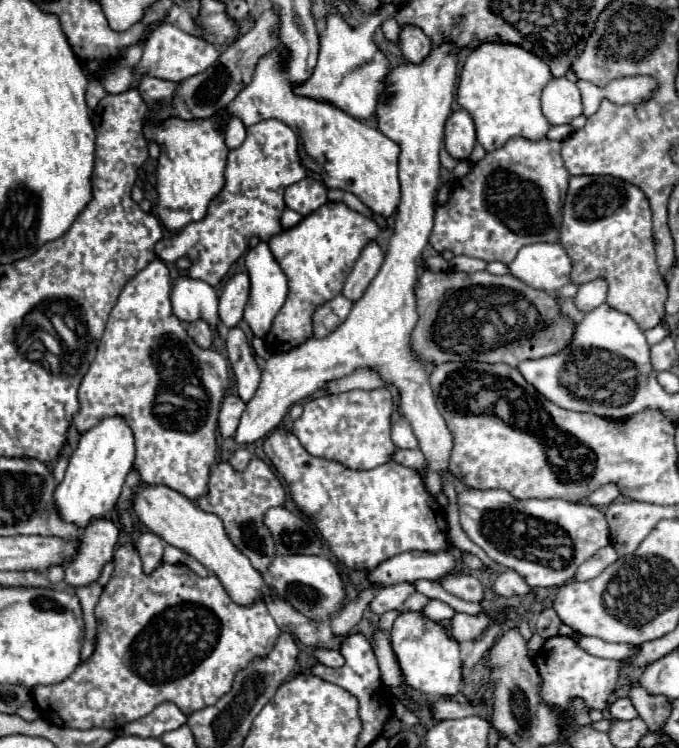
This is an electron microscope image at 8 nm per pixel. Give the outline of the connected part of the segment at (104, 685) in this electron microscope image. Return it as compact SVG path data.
M132 542L116 548L114 574L102 590L96 620L98 642L90 660L82 662L64 682L32 690L38 710L54 726L76 730L108 728L118 732L124 724L150 714L162 702L172 702L190 716L200 708L216 704L232 688L236 672L244 670L252 660L268 656L282 632L262 600L250 608L238 606L214 574L198 578L184 564L160 564L154 574L146 576Z

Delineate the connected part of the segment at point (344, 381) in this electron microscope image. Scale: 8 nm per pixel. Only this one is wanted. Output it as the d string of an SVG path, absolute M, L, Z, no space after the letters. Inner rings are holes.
M354 370L354 374L340 378L338 382L330 382L330 386L326 386L326 392L330 394L340 394L340 392L348 392L348 390L374 390L374 388L382 388L386 386L386 382L382 382L382 378L378 378L378 374L374 374L374 370Z

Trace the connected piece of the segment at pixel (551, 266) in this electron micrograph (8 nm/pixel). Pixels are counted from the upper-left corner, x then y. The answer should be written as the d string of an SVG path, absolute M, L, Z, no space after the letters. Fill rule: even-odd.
M528 244L508 264L508 270L518 280L548 294L558 292L568 284L572 262L562 244Z

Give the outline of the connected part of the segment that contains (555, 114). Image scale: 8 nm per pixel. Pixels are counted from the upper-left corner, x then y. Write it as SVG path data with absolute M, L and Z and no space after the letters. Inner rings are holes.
M552 78L542 90L542 114L550 124L570 124L572 118L582 114L578 86L566 78Z

